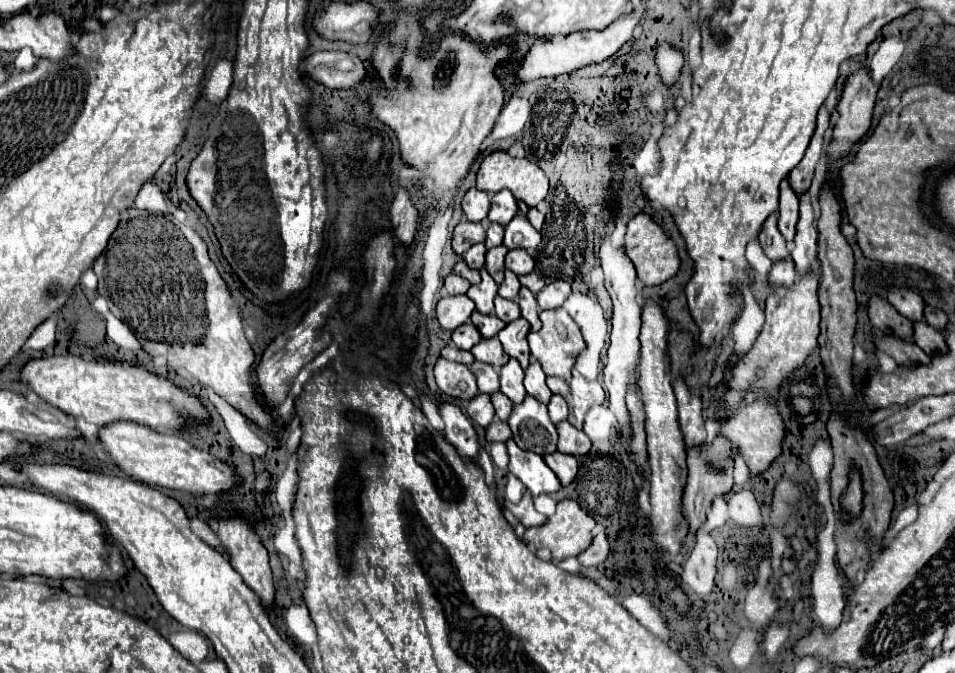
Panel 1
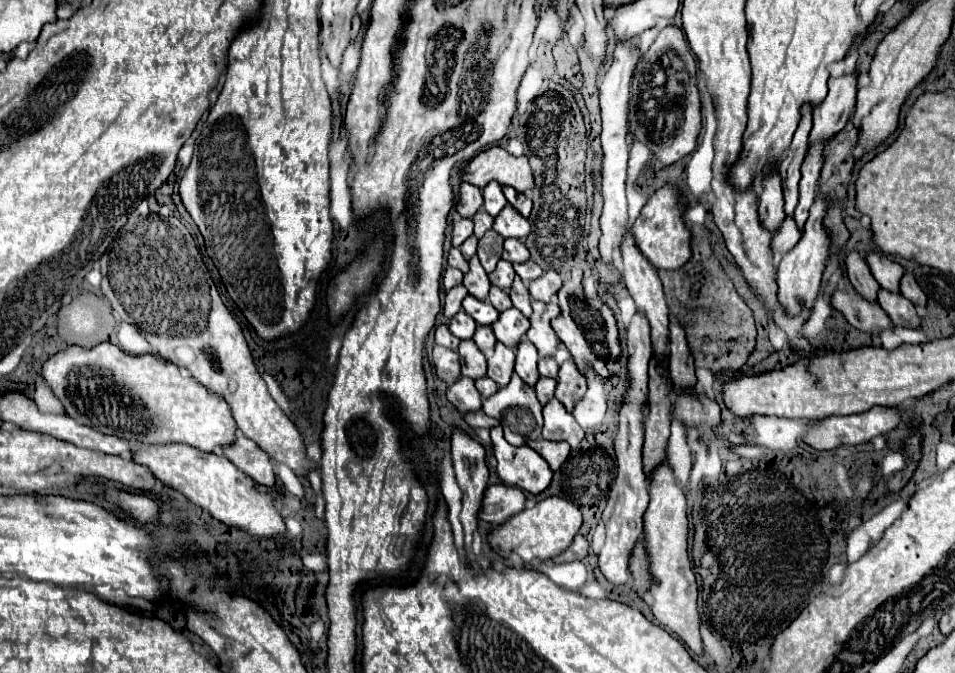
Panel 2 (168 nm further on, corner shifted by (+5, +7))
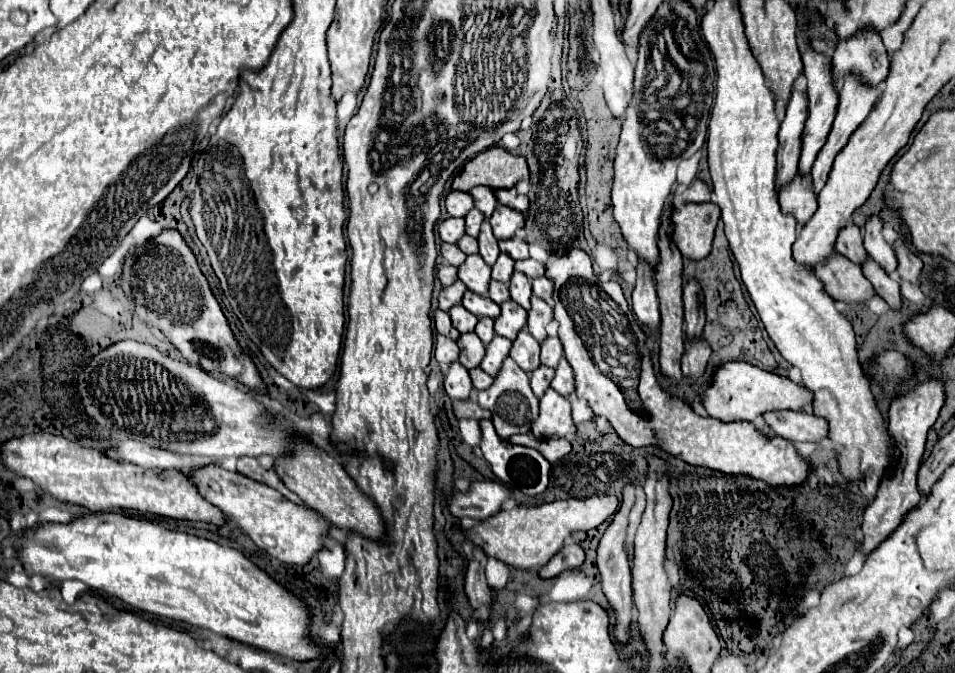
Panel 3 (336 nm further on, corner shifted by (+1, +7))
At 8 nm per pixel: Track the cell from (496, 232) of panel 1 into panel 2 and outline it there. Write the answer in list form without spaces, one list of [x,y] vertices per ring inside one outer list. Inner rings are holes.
[[[478,210],[478,214],[472,220],[474,220],[474,236],[476,238],[482,238],[484,232],[488,232],[494,224],[494,218],[490,214],[486,214],[486,210]]]

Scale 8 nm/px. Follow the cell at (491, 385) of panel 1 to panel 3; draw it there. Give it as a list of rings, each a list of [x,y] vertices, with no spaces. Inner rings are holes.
[[[476,332],[460,334],[458,346],[460,346],[460,364],[462,366],[466,366],[468,370],[474,366],[480,366],[486,348],[484,348],[482,340],[476,336]]]

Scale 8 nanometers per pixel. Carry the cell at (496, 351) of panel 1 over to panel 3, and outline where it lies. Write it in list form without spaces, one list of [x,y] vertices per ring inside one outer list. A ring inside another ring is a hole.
[[[480,318],[478,326],[474,328],[474,332],[478,334],[478,338],[488,346],[490,340],[494,338],[494,320],[492,318]]]

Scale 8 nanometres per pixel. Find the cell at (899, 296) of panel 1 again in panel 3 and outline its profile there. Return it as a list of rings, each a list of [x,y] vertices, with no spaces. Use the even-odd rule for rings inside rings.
[[[868,216],[866,226],[864,226],[864,248],[868,256],[872,256],[888,274],[894,274],[896,254],[882,236],[882,224],[884,222],[880,216]]]

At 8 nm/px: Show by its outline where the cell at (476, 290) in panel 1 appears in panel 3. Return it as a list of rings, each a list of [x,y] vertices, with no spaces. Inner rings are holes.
[[[480,254],[466,256],[466,262],[458,266],[458,278],[466,284],[468,290],[486,296],[490,282],[490,266],[482,260]]]

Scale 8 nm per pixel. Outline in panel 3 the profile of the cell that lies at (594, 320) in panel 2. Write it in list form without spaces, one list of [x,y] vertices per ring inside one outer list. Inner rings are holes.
[[[574,248],[566,254],[552,252],[546,260],[546,278],[554,282],[554,318],[560,324],[558,336],[564,346],[564,356],[574,370],[576,394],[578,398],[588,402],[596,416],[604,416],[626,444],[634,448],[658,446],[666,454],[678,456],[692,466],[704,466],[730,476],[750,476],[770,486],[802,486],[802,482],[806,482],[810,464],[798,454],[798,450],[790,442],[762,434],[752,422],[720,422],[710,416],[702,418],[684,400],[670,396],[666,390],[662,390],[654,374],[648,334],[640,326],[638,318],[634,318],[620,284],[602,284],[596,278],[592,270],[592,260],[584,250]]]

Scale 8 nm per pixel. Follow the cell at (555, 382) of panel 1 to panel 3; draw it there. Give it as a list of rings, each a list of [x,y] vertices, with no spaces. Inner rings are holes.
[[[548,336],[546,342],[542,342],[542,356],[540,356],[540,362],[542,362],[544,366],[556,368],[560,358],[562,358],[562,344],[560,344],[558,336]]]

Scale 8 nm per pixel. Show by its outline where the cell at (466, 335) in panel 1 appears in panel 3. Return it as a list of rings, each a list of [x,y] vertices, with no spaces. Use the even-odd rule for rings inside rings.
[[[462,304],[450,308],[448,314],[450,314],[450,318],[452,318],[454,328],[458,328],[462,334],[464,334],[464,332],[472,332],[474,326],[476,326],[476,322],[478,322],[478,318],[476,318],[474,314],[470,314]]]

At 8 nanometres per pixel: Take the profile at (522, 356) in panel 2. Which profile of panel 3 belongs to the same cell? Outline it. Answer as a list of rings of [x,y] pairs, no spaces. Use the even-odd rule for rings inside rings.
[[[522,328],[518,332],[518,338],[514,340],[512,350],[510,350],[510,358],[524,372],[532,372],[532,370],[536,370],[540,366],[540,344],[526,328]]]

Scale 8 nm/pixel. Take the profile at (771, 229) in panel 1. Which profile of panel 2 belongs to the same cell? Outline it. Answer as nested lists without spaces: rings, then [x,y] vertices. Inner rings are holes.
[[[770,172],[766,176],[764,190],[762,190],[760,204],[758,204],[758,216],[760,216],[762,226],[766,230],[770,230],[772,234],[782,224],[782,218],[786,218],[784,198],[782,198],[782,184],[780,184],[780,178],[778,178],[778,172]]]

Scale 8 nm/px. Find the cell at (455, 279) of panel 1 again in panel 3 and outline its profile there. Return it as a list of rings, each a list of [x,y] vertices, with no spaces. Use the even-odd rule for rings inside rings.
[[[438,264],[438,266],[436,266],[436,276],[438,276],[438,280],[440,280],[442,286],[450,286],[452,282],[458,280],[456,268],[450,266],[450,264]]]

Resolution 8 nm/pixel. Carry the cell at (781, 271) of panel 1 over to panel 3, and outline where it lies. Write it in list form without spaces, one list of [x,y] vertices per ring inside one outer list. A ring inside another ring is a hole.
[[[796,174],[790,184],[782,186],[780,206],[800,224],[806,224],[812,218],[818,208],[818,198],[814,190],[810,190],[810,174]]]

